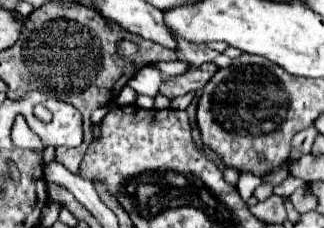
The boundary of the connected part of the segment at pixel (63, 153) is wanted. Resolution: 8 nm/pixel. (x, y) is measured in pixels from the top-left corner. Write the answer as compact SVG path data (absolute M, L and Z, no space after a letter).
M83 138L83 144L77 148L67 148L67 146L55 148L55 162L63 164L73 174L79 174L79 164L81 164L81 158L83 158L89 144L91 144L91 140Z

